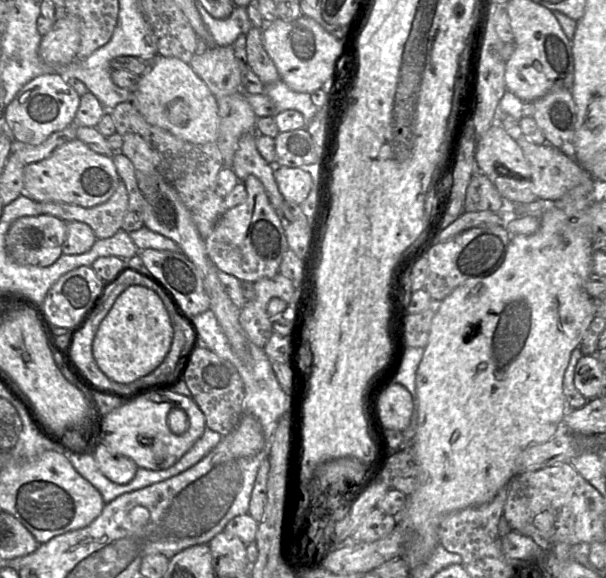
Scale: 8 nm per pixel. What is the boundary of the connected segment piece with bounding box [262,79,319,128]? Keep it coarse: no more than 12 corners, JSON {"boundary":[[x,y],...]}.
{"boundary":[[281,79],[264,85],[275,114],[288,109],[304,116],[305,128],[319,110],[309,93]]}

